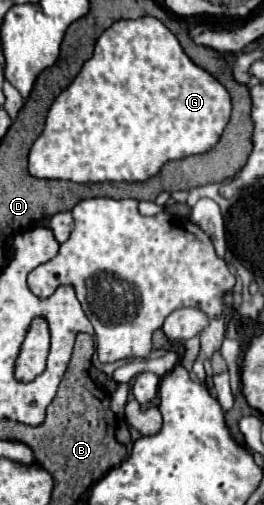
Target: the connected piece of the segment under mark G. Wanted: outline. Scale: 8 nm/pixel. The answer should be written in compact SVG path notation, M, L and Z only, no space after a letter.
M154 17L116 21L100 35L94 55L50 107L46 127L30 149L30 175L80 184L143 182L168 161L210 151L218 143L230 111L230 95L224 85L190 61L176 35L162 21Z

